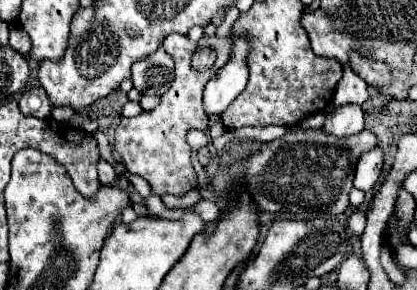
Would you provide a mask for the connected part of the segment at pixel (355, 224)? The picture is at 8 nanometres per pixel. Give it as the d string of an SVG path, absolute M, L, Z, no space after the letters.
M356 208L350 218L348 218L348 228L354 232L354 236L360 240L362 238L362 232L364 232L364 226L366 226L366 212Z

